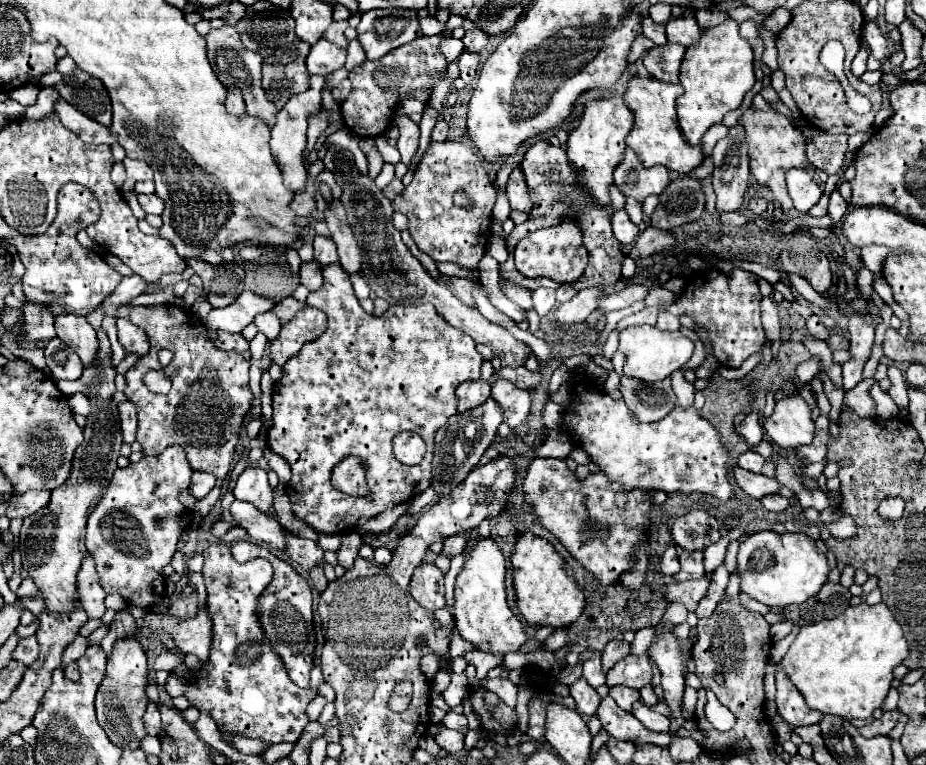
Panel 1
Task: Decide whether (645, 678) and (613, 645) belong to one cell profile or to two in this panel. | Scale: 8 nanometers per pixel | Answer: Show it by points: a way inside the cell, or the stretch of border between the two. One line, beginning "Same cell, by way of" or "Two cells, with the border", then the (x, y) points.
Two cells, with the border (606, 674), (614, 664), (617, 664), (629, 655)

